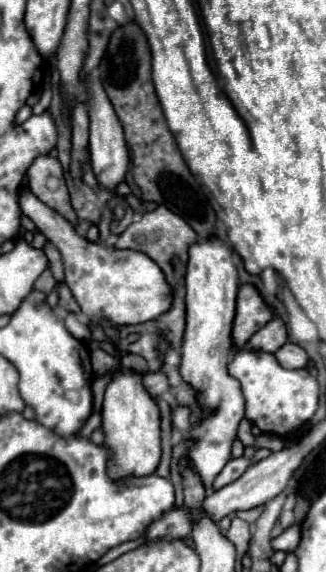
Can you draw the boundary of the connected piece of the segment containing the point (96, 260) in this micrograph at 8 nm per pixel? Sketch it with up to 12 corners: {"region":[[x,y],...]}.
{"region":[[29,189],[19,207],[57,245],[89,325],[171,305],[157,263],[107,251]]}

